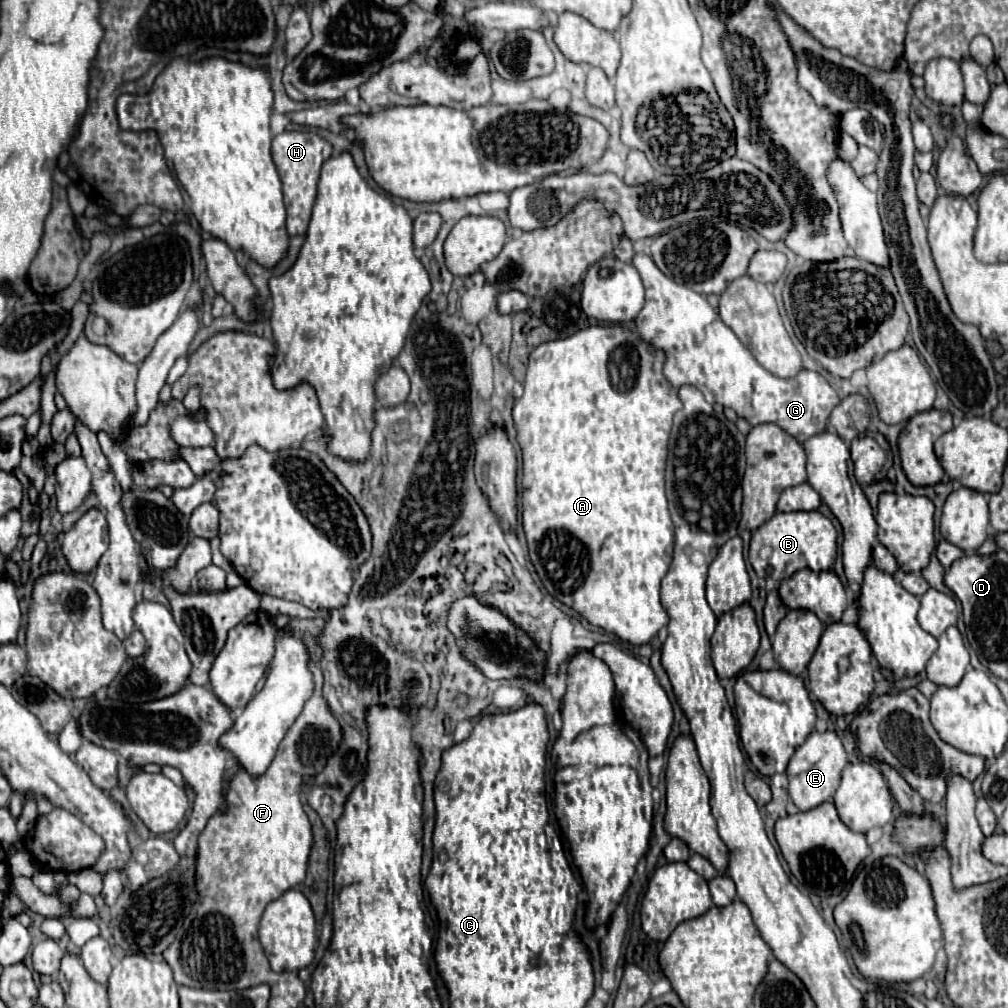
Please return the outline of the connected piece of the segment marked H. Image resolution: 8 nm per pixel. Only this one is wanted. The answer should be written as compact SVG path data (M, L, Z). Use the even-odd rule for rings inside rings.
M283 131L273 139L273 161L277 165L281 183L283 183L283 197L287 207L287 233L293 235L305 235L311 219L311 209L317 197L317 183L319 183L319 171L323 163L331 157L331 145L329 141L321 139L315 133L307 131Z

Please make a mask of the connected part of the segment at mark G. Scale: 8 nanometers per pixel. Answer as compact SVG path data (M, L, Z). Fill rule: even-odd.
M635 255L633 267L639 271L645 287L645 305L635 323L639 335L649 345L665 351L667 361L663 373L673 389L693 385L703 393L707 403L719 403L733 409L753 427L761 423L777 423L799 443L805 443L805 439L827 429L829 415L841 399L819 373L803 369L791 379L771 375L721 321L719 301L717 309L713 309L707 301L707 293L695 293L689 287L675 283L663 275L647 255Z

